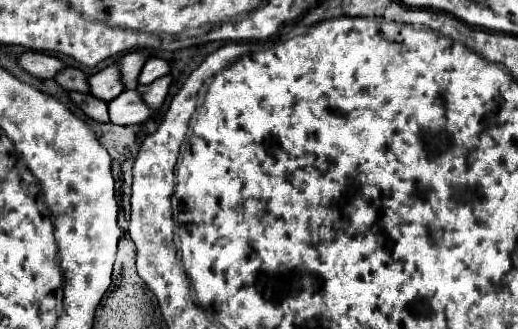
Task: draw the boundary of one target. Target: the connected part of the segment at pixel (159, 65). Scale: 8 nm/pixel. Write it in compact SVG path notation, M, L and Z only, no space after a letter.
M153 56L153 58L149 58L149 60L145 62L145 66L143 66L137 82L139 82L139 84L151 84L153 80L165 76L167 72L169 72L169 62L163 60L163 58Z

